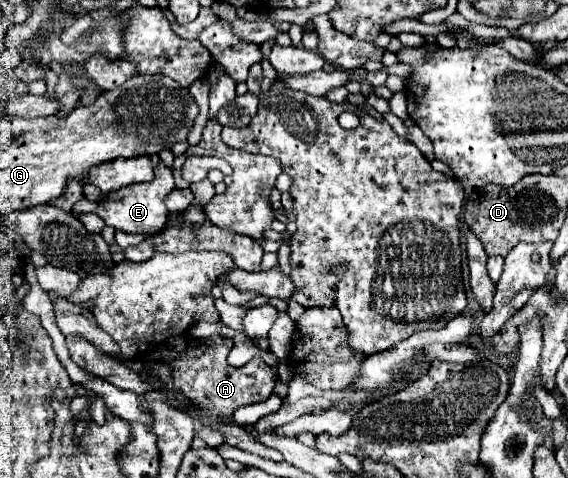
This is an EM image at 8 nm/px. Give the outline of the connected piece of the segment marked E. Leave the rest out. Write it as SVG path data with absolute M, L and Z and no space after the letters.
M164 163L154 165L154 179L150 183L136 183L128 185L124 189L118 189L116 193L102 195L100 201L90 201L90 199L80 199L74 207L72 213L96 213L100 219L104 219L106 225L122 229L126 233L142 233L142 235L154 235L164 229L168 221L168 209L164 205L164 197L174 189L174 175L172 167L166 167Z

